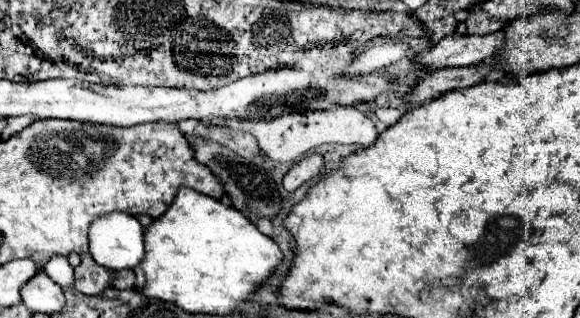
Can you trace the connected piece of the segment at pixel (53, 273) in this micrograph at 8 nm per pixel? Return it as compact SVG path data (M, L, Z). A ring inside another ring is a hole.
M52 257L46 267L44 267L44 273L52 277L52 281L56 281L62 289L74 285L74 269L70 267L68 259L66 257Z

